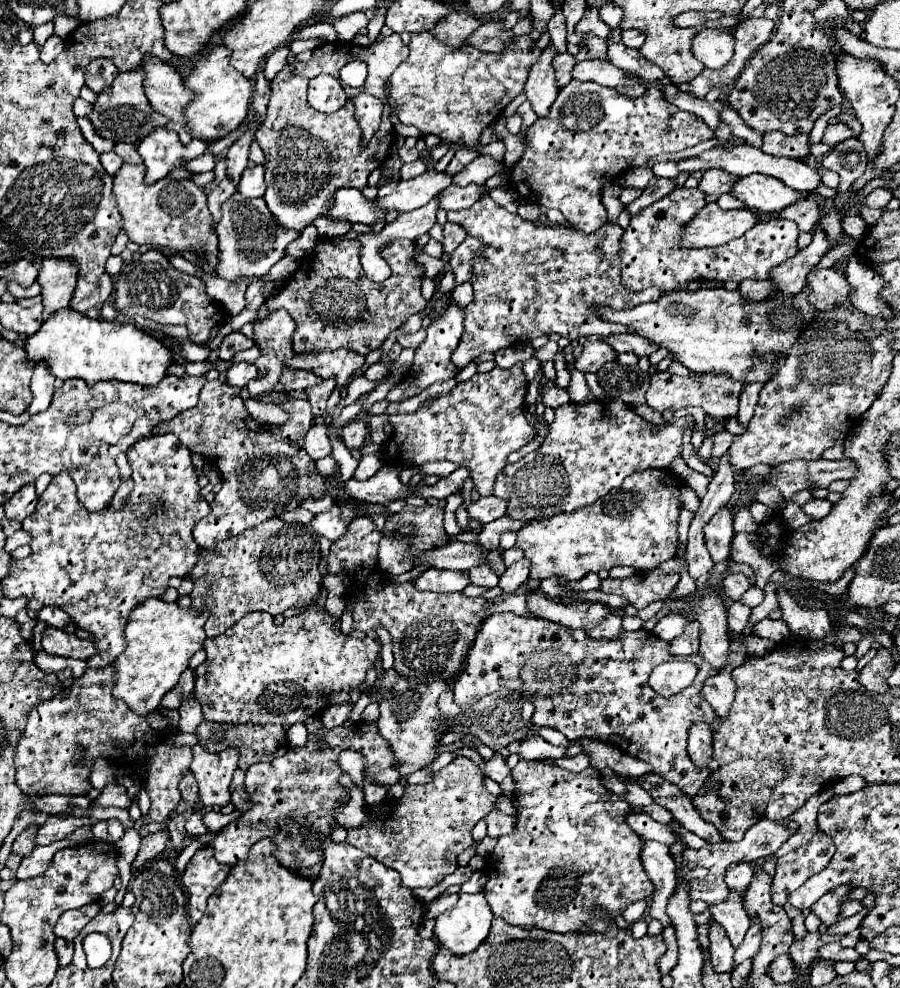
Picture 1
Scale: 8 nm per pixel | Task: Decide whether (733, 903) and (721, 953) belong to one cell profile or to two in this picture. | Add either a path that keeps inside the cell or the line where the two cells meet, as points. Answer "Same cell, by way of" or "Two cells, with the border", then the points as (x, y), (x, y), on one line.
Two cells, with the border (711, 916), (726, 930), (727, 936), (730, 938), (731, 944), (735, 948)

